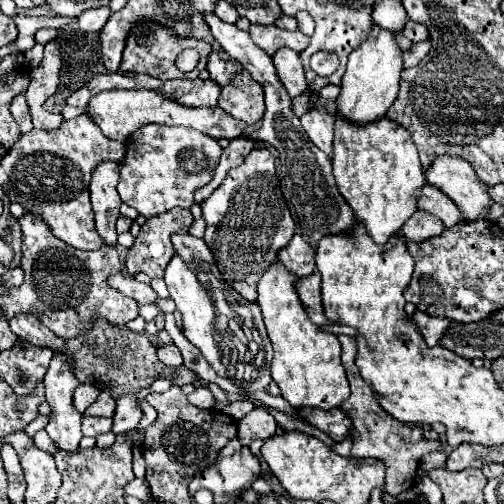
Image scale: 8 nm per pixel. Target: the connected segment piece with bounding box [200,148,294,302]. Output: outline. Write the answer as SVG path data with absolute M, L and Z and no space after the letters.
M254 148L244 164L232 168L226 180L200 206L208 224L204 242L212 250L224 280L244 300L256 302L256 284L264 268L276 260L278 252L294 236L294 220L282 198L272 154Z

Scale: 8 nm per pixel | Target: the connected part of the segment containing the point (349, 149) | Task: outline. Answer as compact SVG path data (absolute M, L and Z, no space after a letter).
M336 112L332 168L340 194L378 244L388 242L404 226L408 216L416 212L416 196L426 182L410 132L386 116L370 124L352 124Z

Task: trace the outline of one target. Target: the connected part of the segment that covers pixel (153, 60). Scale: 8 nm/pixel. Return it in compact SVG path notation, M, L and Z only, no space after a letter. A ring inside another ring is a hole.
M152 24L150 30L132 30L126 38L126 48L124 48L124 54L122 54L122 64L120 64L120 72L136 72L136 74L148 74L152 78L158 78L158 80L174 80L174 78L192 78L196 80L198 74L206 68L206 58L208 54L212 52L212 44L202 40L202 38L182 38L182 36L176 36L174 30L162 26L162 24ZM184 48L196 48L200 52L200 62L196 66L196 70L184 74L176 68L174 60L176 56L184 50Z

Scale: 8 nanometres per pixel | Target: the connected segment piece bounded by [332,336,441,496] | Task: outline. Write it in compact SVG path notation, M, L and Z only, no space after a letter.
M338 336L340 344L342 344L342 364L346 368L348 374L348 382L350 382L350 398L342 402L342 410L346 412L346 416L352 420L352 430L348 432L348 436L342 442L336 442L332 446L332 450L340 456L348 456L348 458L380 458L386 464L386 492L390 496L398 496L400 492L406 492L414 486L414 476L418 470L418 462L426 452L439 450L441 442L437 440L424 440L422 438L422 428L416 424L404 424L398 422L396 418L388 416L388 412L376 402L376 396L372 392L372 388L362 380L354 358L356 358L356 338L350 336Z

